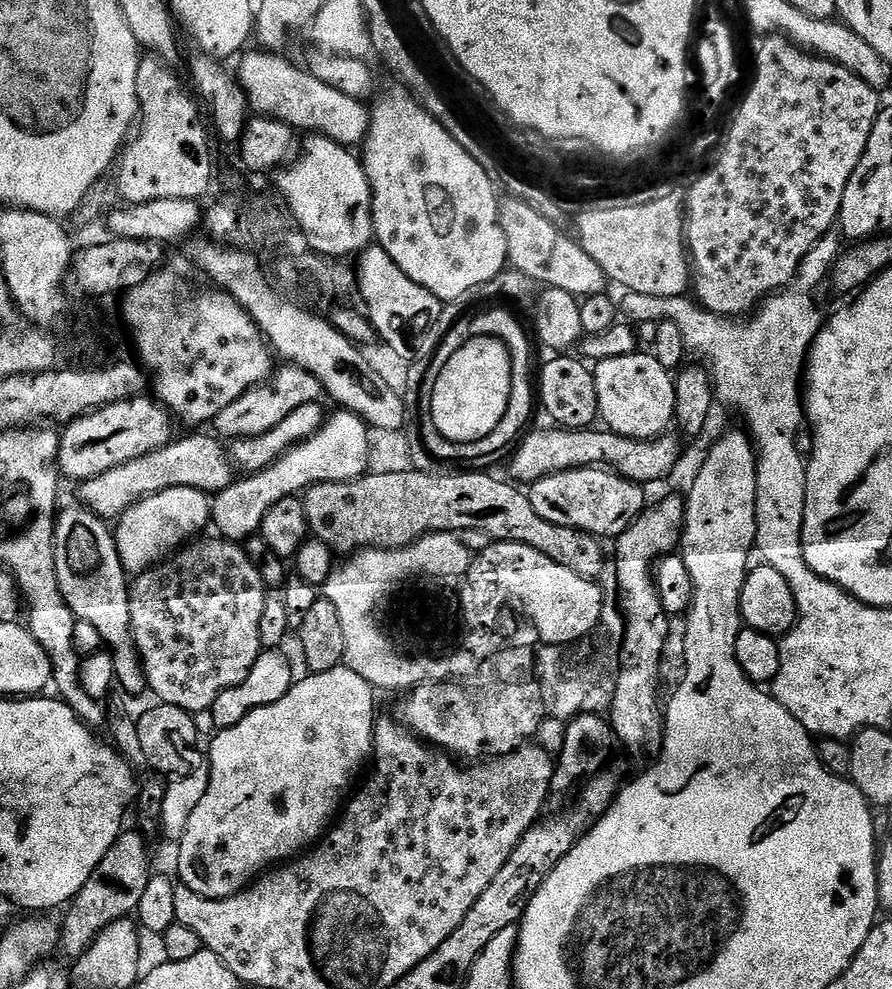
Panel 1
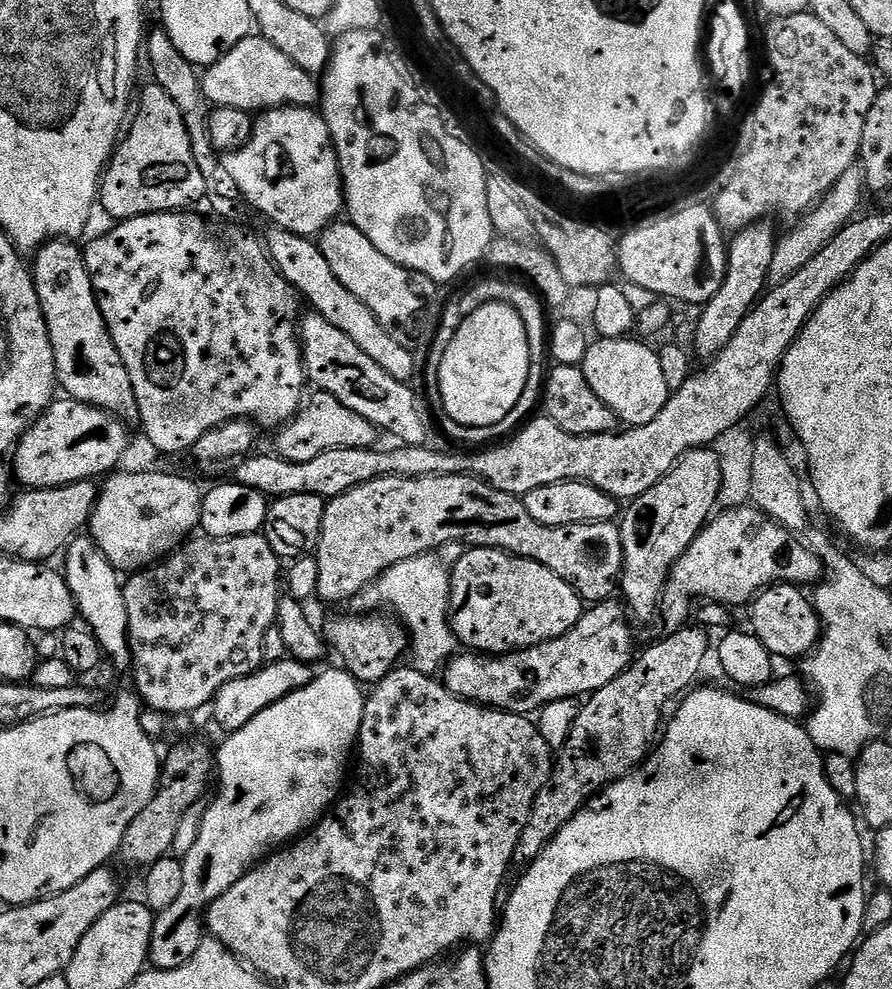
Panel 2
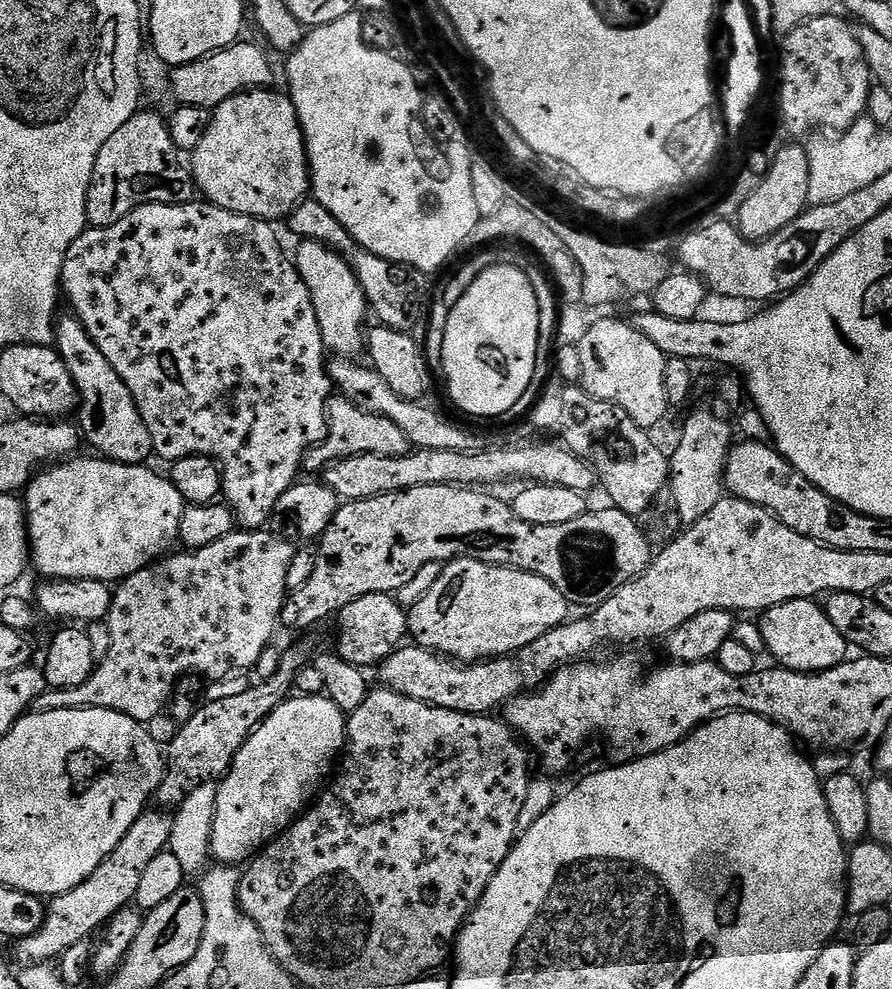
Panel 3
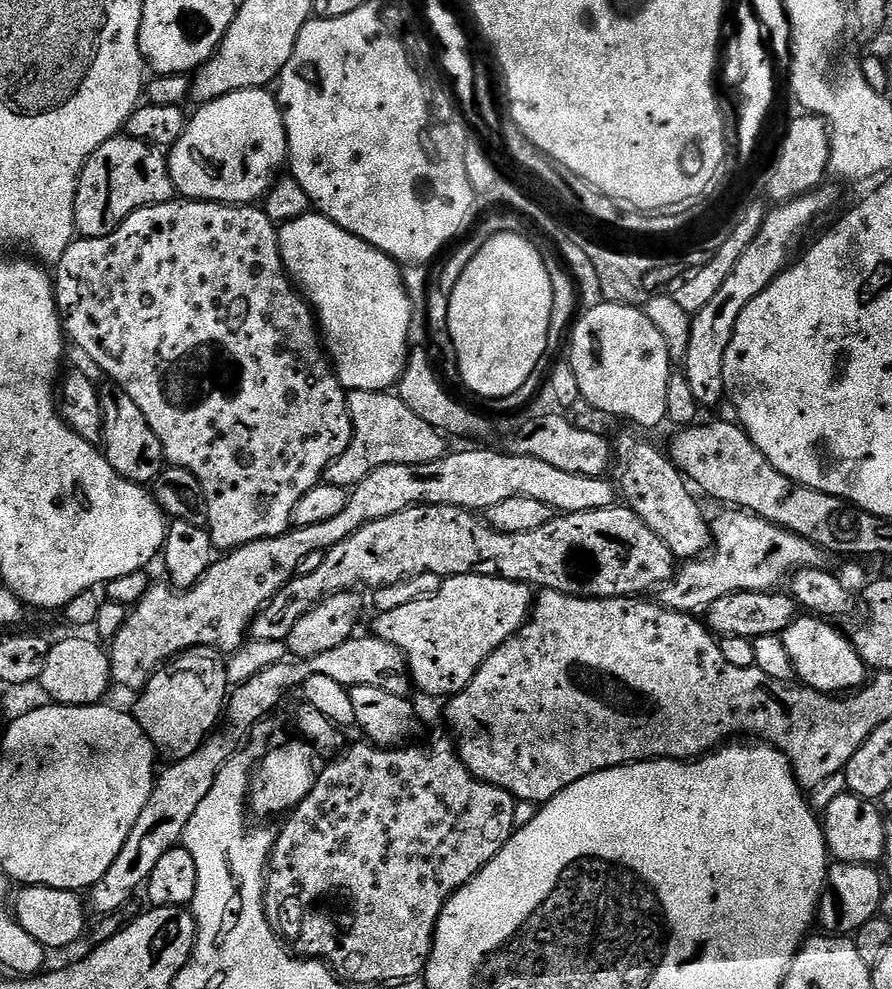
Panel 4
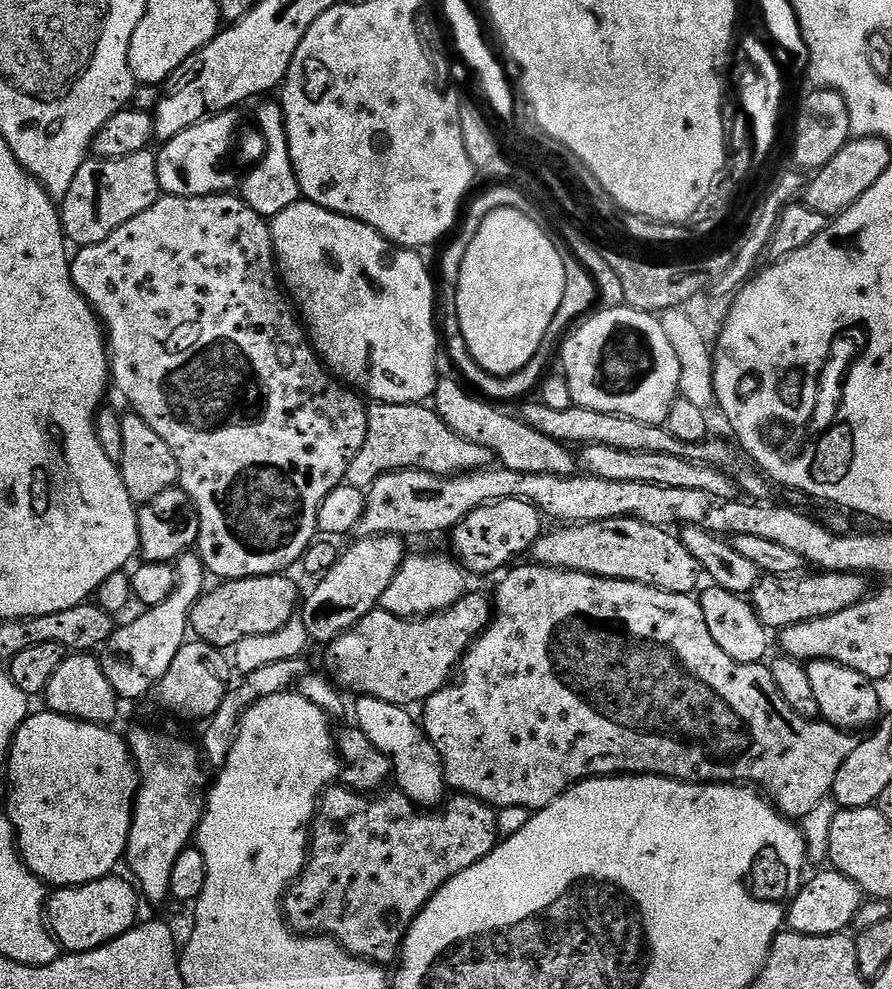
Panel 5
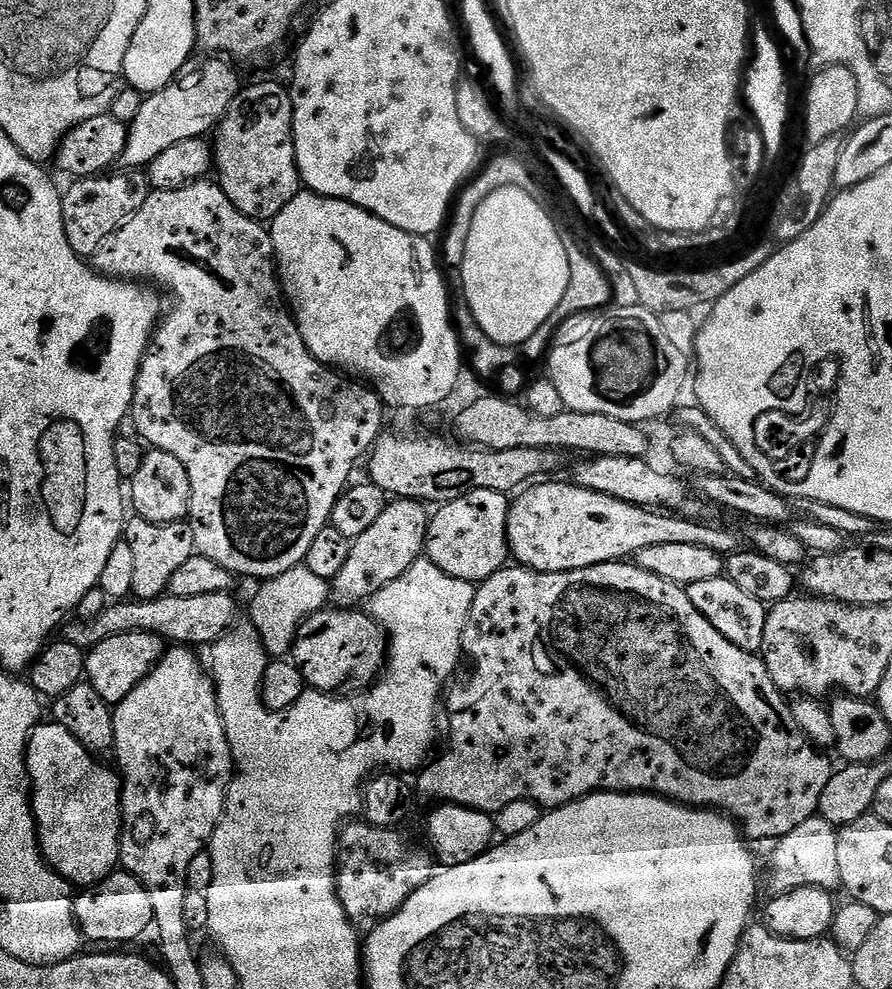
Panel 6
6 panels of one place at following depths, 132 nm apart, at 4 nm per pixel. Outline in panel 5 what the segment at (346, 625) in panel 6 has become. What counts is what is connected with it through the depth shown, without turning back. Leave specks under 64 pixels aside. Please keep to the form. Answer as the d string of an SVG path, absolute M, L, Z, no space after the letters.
M472 591L445 612L413 620L395 616L390 614L387 608L377 606L373 612L366 614L366 618L359 620L355 628L343 632L323 649L324 664L328 667L326 672L331 682L345 693L356 692L357 697L373 696L382 702L403 706L416 703L419 705L438 690L442 690L444 685L453 679L452 671L455 673L459 669L460 660L468 653L468 647L479 638L493 619L493 601Z

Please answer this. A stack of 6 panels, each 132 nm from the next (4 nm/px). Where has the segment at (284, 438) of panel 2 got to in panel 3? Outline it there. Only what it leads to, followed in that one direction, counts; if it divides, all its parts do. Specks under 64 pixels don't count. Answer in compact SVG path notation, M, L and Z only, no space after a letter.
M333 395L328 401L328 435L315 448L304 453L303 471L323 473L330 464L342 458L350 458L358 454L382 454L383 456L405 456L410 450L406 434L390 422L390 418L382 418L378 414L363 412L354 402L342 395Z

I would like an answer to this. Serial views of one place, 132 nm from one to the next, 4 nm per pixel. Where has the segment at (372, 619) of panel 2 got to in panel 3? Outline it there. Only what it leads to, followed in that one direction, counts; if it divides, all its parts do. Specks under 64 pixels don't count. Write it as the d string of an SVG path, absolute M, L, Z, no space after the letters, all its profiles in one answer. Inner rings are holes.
M391 593L368 594L363 598L355 599L337 613L338 647L337 654L352 666L365 669L366 666L377 667L403 642L409 635L408 612L399 605ZM405 638L405 640L403 640Z

